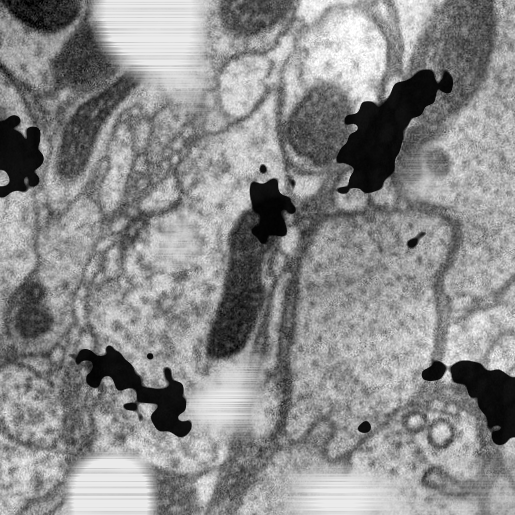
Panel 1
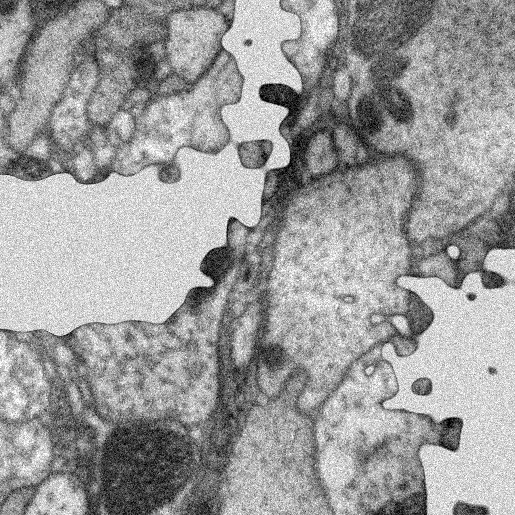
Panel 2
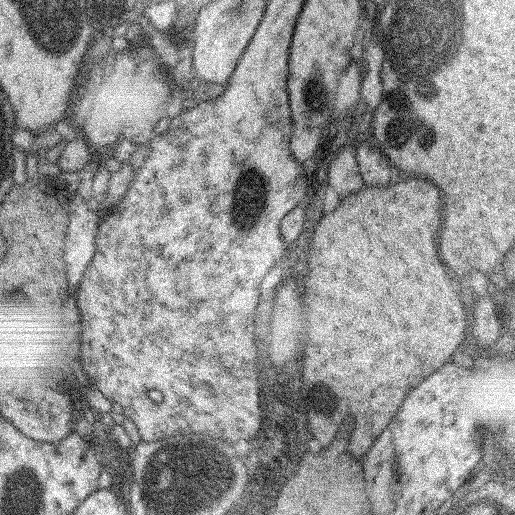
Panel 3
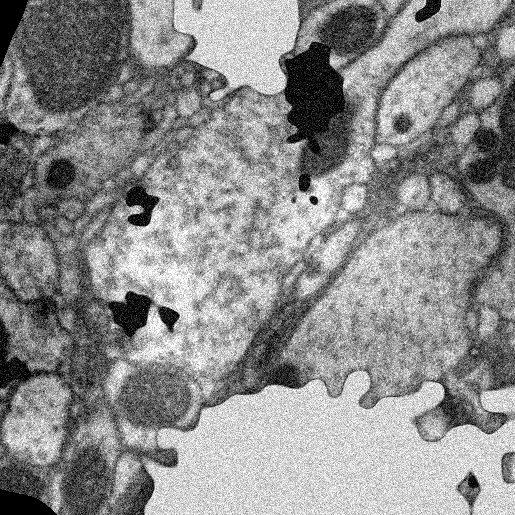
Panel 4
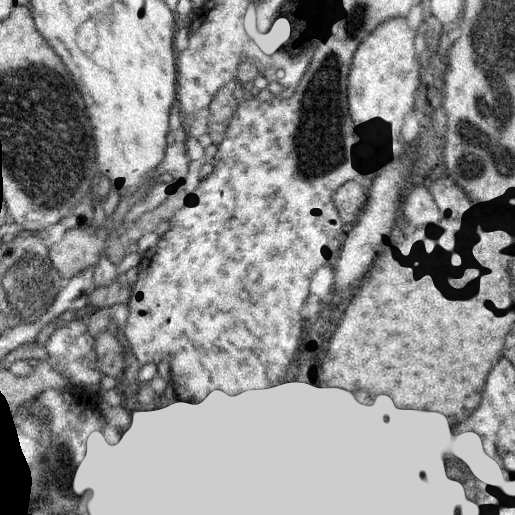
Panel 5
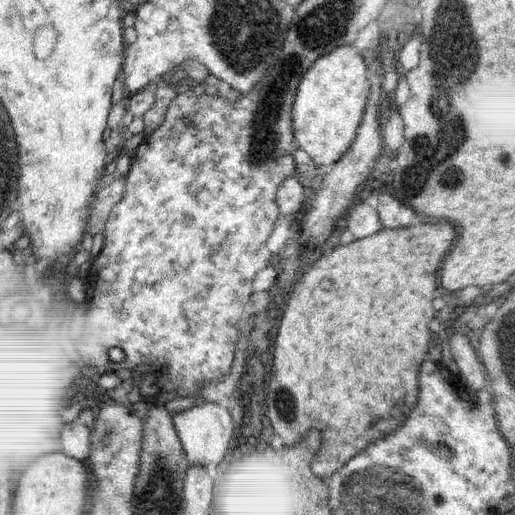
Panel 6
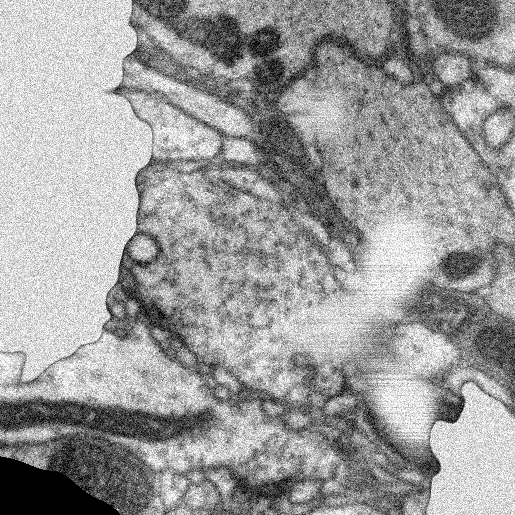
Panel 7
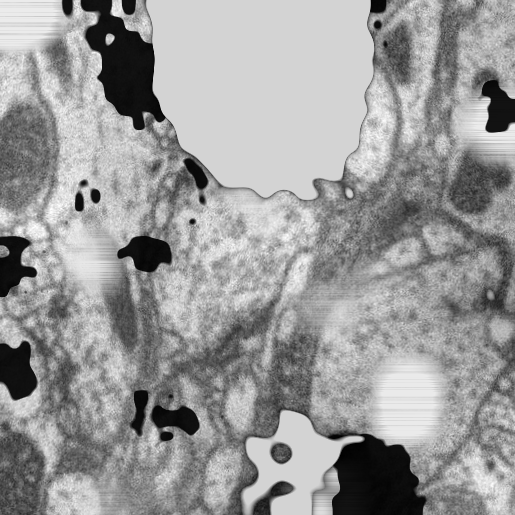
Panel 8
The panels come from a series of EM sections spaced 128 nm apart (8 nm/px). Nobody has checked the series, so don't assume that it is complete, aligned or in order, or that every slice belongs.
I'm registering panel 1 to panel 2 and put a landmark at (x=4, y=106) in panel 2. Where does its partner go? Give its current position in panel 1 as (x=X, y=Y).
(x=52, y=148)

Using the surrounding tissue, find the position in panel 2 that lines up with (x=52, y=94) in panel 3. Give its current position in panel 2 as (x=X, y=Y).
(x=14, y=76)

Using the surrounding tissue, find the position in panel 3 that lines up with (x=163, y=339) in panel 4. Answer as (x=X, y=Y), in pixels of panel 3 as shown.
(x=167, y=413)

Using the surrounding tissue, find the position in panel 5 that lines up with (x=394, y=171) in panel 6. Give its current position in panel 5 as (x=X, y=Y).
(x=446, y=169)

